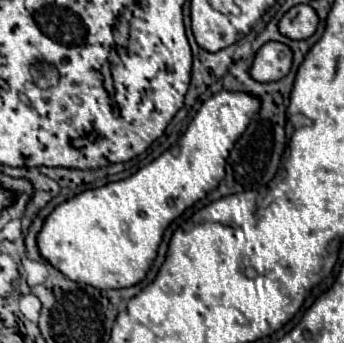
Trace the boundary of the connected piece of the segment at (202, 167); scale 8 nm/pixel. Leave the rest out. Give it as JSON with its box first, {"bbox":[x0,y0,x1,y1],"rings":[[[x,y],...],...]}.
{"bbox":[38,92,260,290],"rings":[[[218,92],[208,98],[202,108],[196,112],[188,130],[182,134],[179,141],[158,156],[148,166],[140,168],[134,176],[110,182],[96,190],[86,190],[68,202],[60,204],[44,222],[44,228],[38,234],[38,248],[42,256],[58,268],[64,276],[74,282],[90,284],[100,290],[114,288],[130,288],[146,278],[150,264],[158,256],[158,246],[162,242],[164,230],[194,202],[204,198],[210,190],[214,190],[224,178],[226,160],[220,152],[220,146],[234,144],[240,134],[246,130],[250,118],[260,108],[260,98],[246,92]]]}

